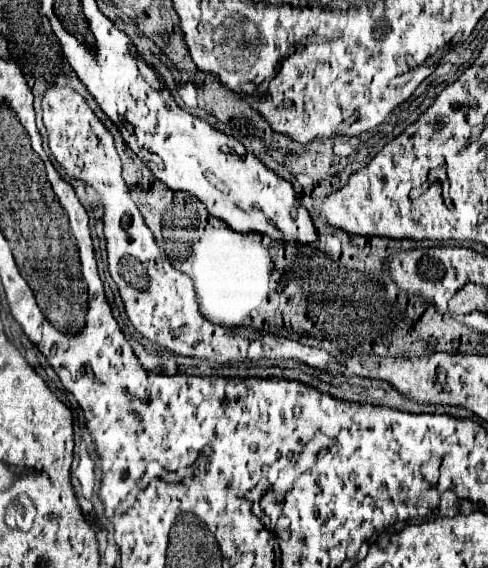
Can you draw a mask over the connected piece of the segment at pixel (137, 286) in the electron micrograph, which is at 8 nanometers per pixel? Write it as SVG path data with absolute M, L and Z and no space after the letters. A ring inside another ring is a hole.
M50 85L42 97L42 109L48 145L56 161L68 171L68 175L90 183L102 197L110 275L120 289L120 297L132 325L148 341L164 345L176 355L222 363L246 361L252 359L252 353L258 353L258 359L262 359L266 347L260 351L252 347L252 335L260 335L260 331L252 331L250 327L214 325L202 317L196 305L192 279L174 269L160 253L152 231L146 227L126 183L122 181L122 165L112 133L94 115L88 103L70 85Z

